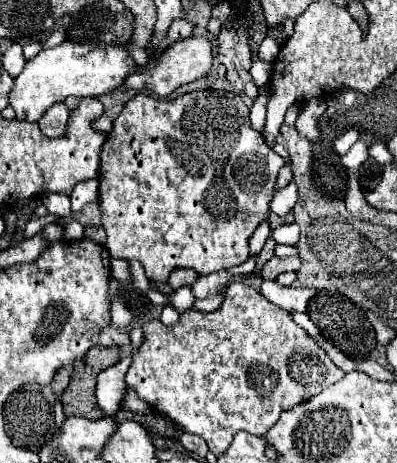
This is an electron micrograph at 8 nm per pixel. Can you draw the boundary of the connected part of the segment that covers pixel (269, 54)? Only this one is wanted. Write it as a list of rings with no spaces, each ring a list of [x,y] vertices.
[[[266,37],[259,47],[258,57],[266,62],[273,62],[280,51],[276,40]]]

